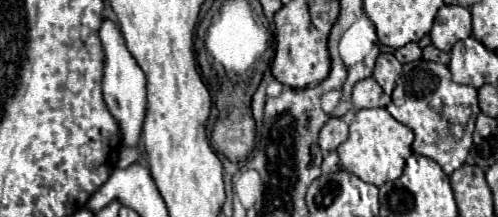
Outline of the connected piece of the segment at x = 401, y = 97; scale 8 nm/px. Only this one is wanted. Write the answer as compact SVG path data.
M409 62L403 66L403 76L399 80L393 98L397 104L397 120L409 126L415 134L413 152L433 158L443 172L449 176L453 170L461 168L469 156L471 134L475 128L475 118L479 114L477 90L473 86L463 86L451 80L451 72L439 62Z

